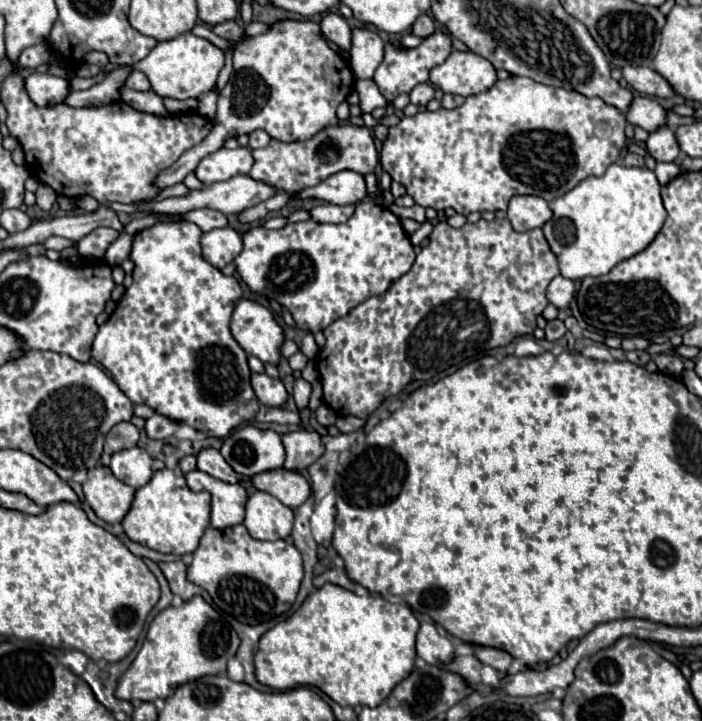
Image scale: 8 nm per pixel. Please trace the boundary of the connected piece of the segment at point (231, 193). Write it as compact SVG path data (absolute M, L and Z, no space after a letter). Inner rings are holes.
M239 175L233 177L225 183L215 183L211 187L203 187L197 191L189 191L187 197L173 197L173 199L165 199L159 203L143 203L139 207L139 211L149 211L149 213L185 213L189 209L197 209L197 207L209 207L209 209L217 209L225 215L231 213L239 213L243 209L249 209L261 201L267 201L269 197L277 195L279 189L273 189L273 185L265 185L265 181L253 181L249 175Z

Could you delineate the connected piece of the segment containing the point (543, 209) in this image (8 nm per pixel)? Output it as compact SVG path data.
M517 195L509 201L507 219L515 231L529 231L543 227L553 217L545 199L535 195Z

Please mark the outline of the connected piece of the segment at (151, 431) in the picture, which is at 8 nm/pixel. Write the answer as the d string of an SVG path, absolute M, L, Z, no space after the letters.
M155 413L151 419L147 419L145 429L151 439L167 439L179 429L179 425L181 421L169 421L169 417L161 417L159 413Z

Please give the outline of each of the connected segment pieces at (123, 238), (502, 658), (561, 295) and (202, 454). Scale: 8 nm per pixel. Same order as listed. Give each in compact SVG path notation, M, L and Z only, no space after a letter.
M119 235L107 249L105 253L105 261L113 267L113 265L121 265L127 257L129 257L129 251L131 251L131 241L133 237L131 235Z
M473 647L475 655L481 663L491 665L493 669L505 673L509 669L509 665L513 663L513 657L501 649L491 649L491 647Z
M557 275L549 287L547 287L547 299L557 307L557 309L563 309L569 305L569 301L573 299L573 293L575 293L575 285L571 279L565 279L561 275Z
M207 447L207 449L201 449L197 455L197 469L199 471L205 471L221 481L227 481L227 483L237 483L241 479L249 479L249 477L243 477L239 473L235 473L227 463L225 459L221 457L221 453L213 447Z

